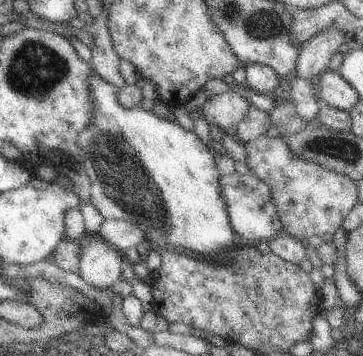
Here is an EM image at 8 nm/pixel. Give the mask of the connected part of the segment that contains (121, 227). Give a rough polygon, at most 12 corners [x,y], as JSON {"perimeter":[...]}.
{"perimeter":[[105,220],[93,237],[105,239],[122,252],[149,244],[140,224]]}

